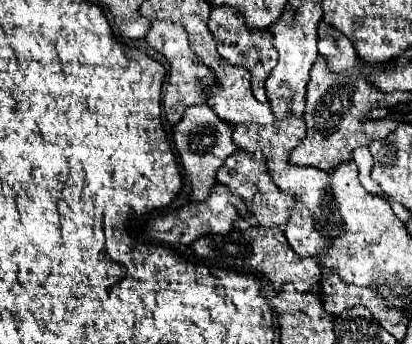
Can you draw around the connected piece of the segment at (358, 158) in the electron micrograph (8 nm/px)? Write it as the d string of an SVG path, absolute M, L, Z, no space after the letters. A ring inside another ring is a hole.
M359 146L359 148L355 148L355 150L351 152L351 158L353 158L353 162L359 166L359 180L361 180L363 188L365 188L367 192L371 192L371 194L377 194L377 196L386 198L387 195L381 188L379 188L379 184L375 184L375 182L371 180L373 160L371 160L371 152L369 152L369 148L367 148L367 146Z

